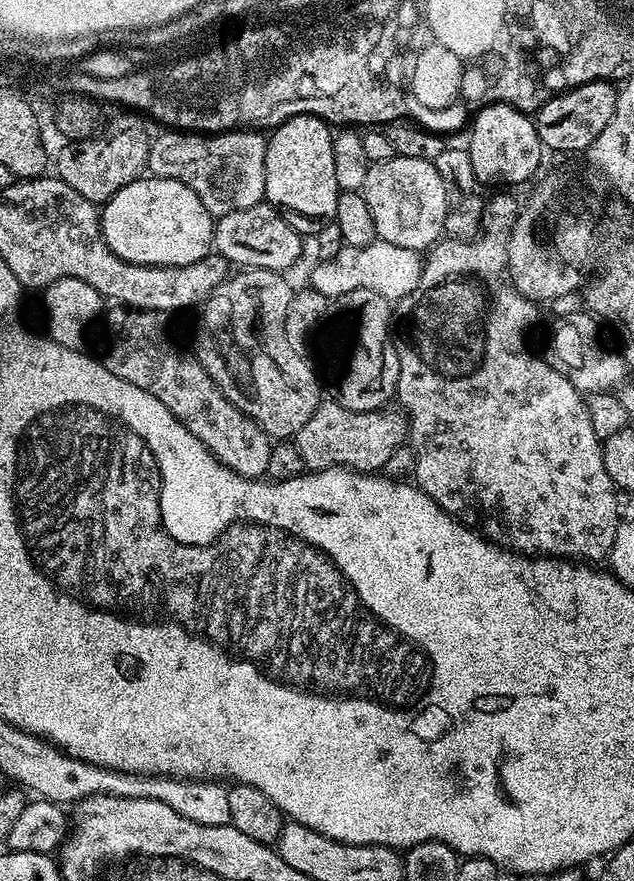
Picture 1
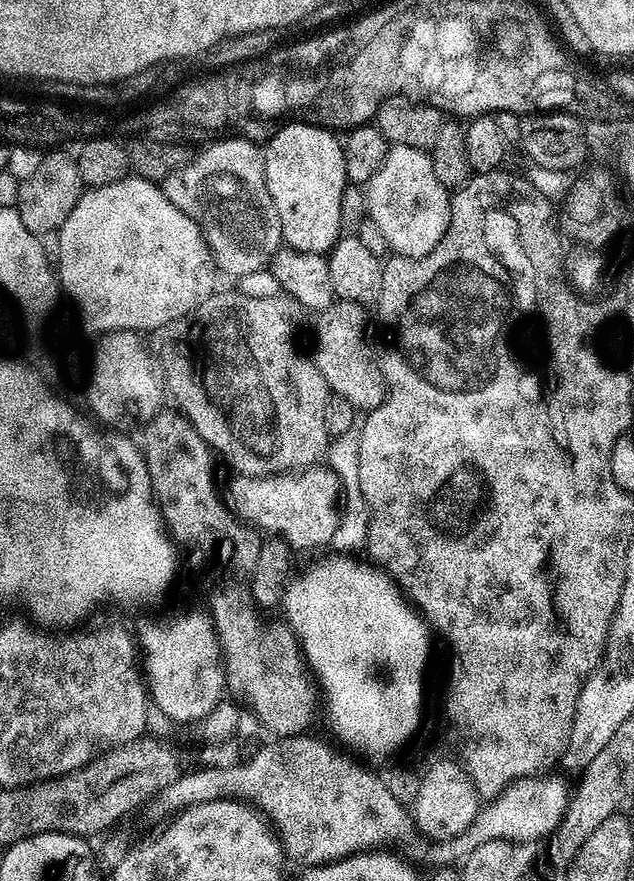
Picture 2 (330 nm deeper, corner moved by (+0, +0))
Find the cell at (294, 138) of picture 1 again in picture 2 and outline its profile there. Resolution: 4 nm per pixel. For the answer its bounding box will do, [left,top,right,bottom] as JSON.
[263,122,344,254]

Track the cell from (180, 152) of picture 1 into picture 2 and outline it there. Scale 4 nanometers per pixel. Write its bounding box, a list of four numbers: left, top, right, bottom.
[162,138,284,277]

